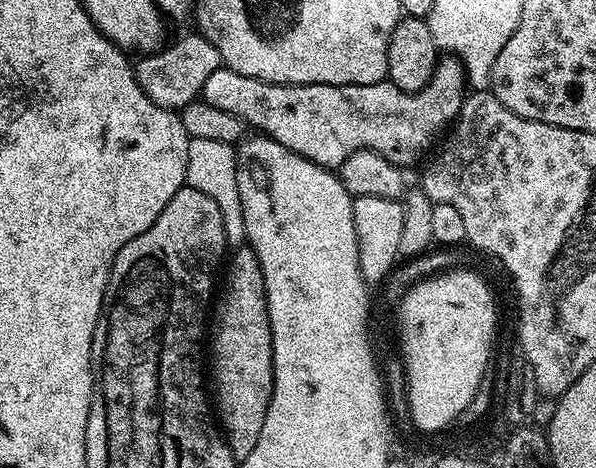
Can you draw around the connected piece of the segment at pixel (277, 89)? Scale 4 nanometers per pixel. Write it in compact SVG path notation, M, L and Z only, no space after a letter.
M454 55L440 56L439 62L435 65L435 74L419 93L401 91L386 79L372 85L274 85L220 67L213 71L213 75L209 75L209 79L205 79L201 94L202 100L238 117L244 126L252 125L255 128L252 130L271 137L289 151L317 163L322 169L332 171L338 170L349 155L362 149L380 153L385 159L389 159L389 163L400 167L408 167L407 165L421 160L423 156L426 158L427 148L435 140L438 142L444 130L459 116L464 96L465 65Z

